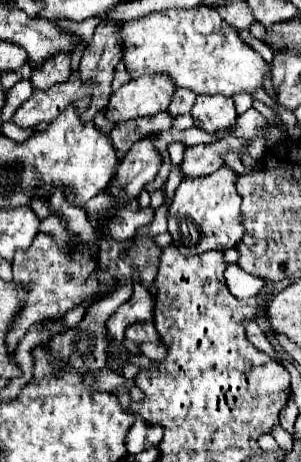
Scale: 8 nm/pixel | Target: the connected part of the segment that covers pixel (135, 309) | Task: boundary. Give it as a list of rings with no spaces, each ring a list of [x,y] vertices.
[[[134,284],[134,296],[130,302],[122,304],[106,322],[108,334],[116,340],[124,340],[124,330],[134,322],[146,322],[154,318],[154,300],[148,290],[140,284]]]

